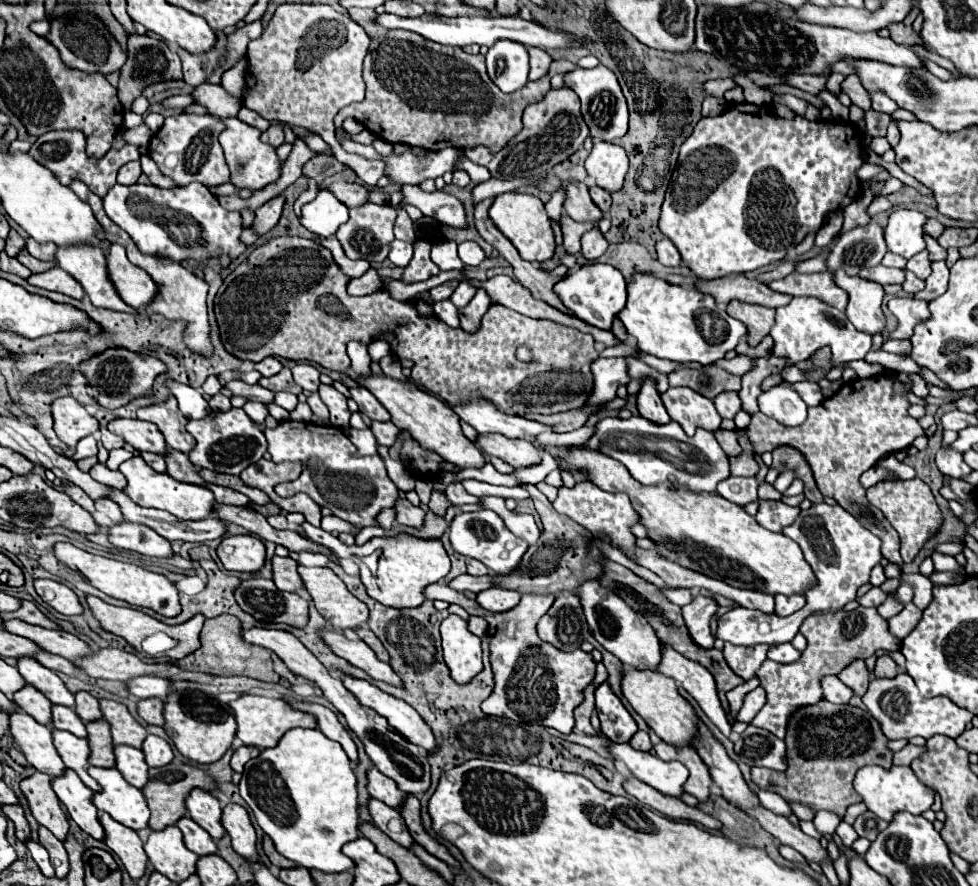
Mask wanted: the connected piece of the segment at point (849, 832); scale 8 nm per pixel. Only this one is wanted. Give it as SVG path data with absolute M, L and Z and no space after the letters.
M841 822L841 824L837 826L835 834L841 838L841 842L843 842L845 846L851 846L851 844L859 838L859 836L857 836L857 832L855 832L855 828L853 828L853 826L849 826L847 822Z

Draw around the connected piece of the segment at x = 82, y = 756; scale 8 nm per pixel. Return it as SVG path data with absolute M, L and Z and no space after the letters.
M53 730L53 740L55 740L55 748L57 748L61 760L65 762L65 766L71 768L87 788L97 792L99 784L87 772L89 752L91 752L87 740L85 738L81 740L81 738L73 736L71 732L63 732L63 730Z

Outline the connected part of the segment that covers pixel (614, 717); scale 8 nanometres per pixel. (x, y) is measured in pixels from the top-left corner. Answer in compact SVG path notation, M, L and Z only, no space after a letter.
M607 682L595 690L595 700L597 700L595 706L601 720L603 736L619 744L629 742L631 736L637 732L637 724L631 718L631 714L625 710L621 700L611 692Z

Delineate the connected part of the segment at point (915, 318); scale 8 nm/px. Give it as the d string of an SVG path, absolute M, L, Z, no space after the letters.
M893 296L887 302L887 308L897 316L899 326L895 332L891 332L890 337L893 340L901 340L901 338L909 338L915 324L927 320L929 308L927 302L917 300L917 298L909 298L909 296Z

